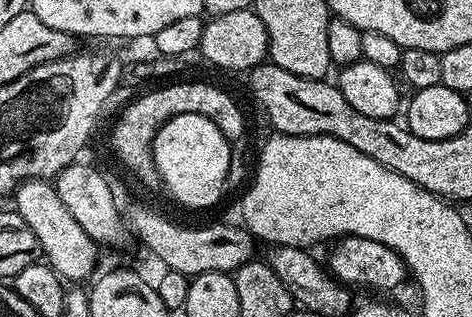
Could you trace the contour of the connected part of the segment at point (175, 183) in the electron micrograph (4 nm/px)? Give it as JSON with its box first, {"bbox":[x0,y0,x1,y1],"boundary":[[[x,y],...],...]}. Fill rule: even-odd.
{"bbox":[153,115,232,209],"boundary":[[[177,115],[157,131],[153,143],[153,159],[159,172],[162,188],[171,192],[171,197],[179,205],[187,209],[207,209],[215,205],[223,197],[223,188],[227,185],[227,176],[231,173],[232,142],[221,135],[221,127],[213,123],[213,119],[205,119],[205,115]]]}

